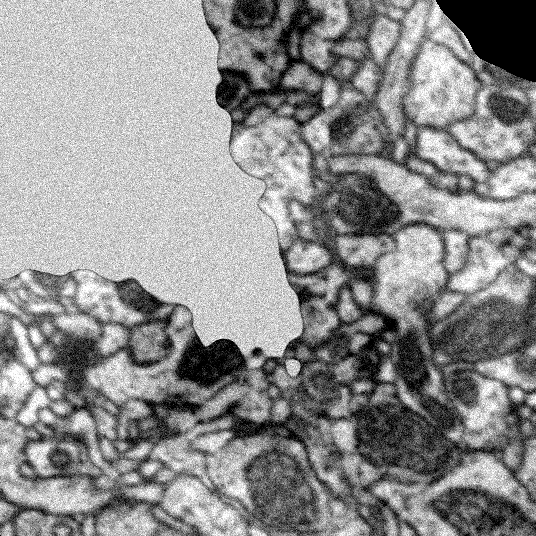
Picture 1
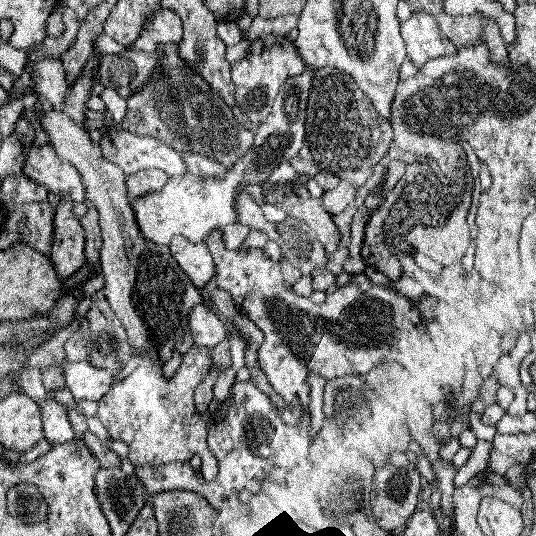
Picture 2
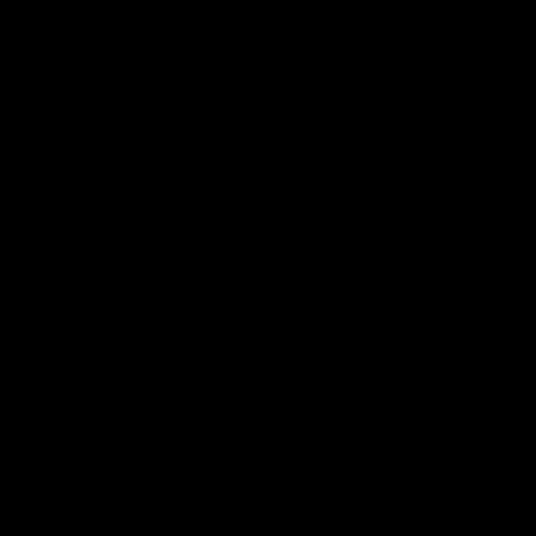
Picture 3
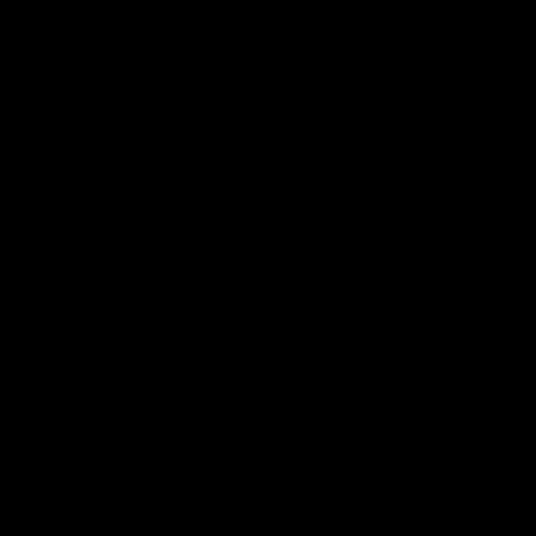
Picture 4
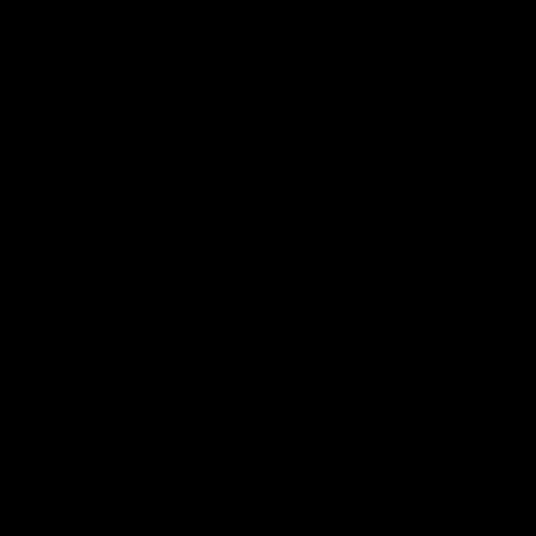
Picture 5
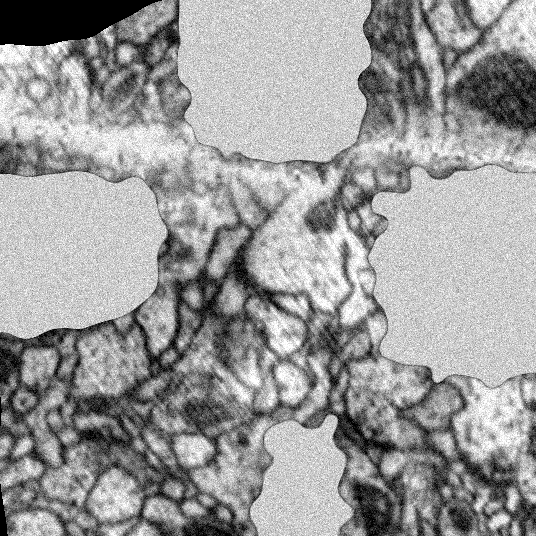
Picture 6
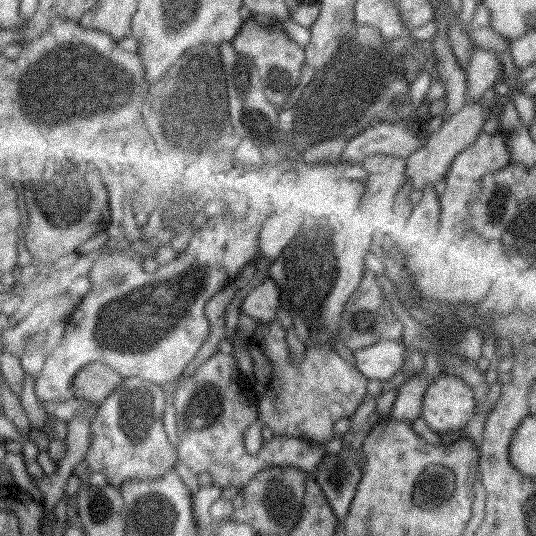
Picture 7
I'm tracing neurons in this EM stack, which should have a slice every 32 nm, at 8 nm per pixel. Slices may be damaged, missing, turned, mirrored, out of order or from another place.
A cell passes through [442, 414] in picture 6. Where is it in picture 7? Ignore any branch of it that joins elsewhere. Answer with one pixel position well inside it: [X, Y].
[92, 384]

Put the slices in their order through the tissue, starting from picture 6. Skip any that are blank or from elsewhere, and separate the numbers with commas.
6, 1, 2, 7

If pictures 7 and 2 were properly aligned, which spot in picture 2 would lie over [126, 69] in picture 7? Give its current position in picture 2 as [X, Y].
[408, 95]

